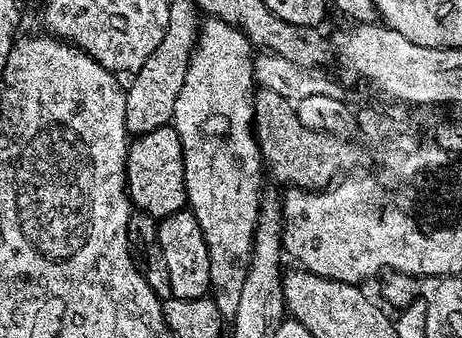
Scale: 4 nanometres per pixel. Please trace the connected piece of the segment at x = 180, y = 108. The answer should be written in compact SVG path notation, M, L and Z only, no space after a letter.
M206 18L198 28L197 43L188 63L183 88L175 99L171 122L180 137L181 150L184 153L186 202L190 212L199 219L200 229L208 245L213 298L222 316L227 319L231 319L239 307L239 298L243 293L252 257L254 227L257 226L263 200L261 185L263 175L265 176L265 164L253 128L257 90L254 58L255 47L243 30L221 19Z

